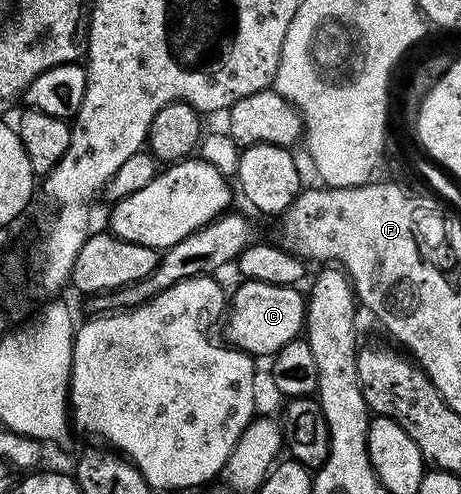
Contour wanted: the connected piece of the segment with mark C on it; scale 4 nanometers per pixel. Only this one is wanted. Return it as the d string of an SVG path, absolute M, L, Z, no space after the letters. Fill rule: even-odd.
M244 280L236 288L236 293L231 293L230 303L226 308L226 319L222 324L222 336L231 347L240 352L247 352L253 358L271 358L286 342L297 339L301 335L304 326L304 314L306 311L306 296L299 287L270 286L266 282L257 280Z

